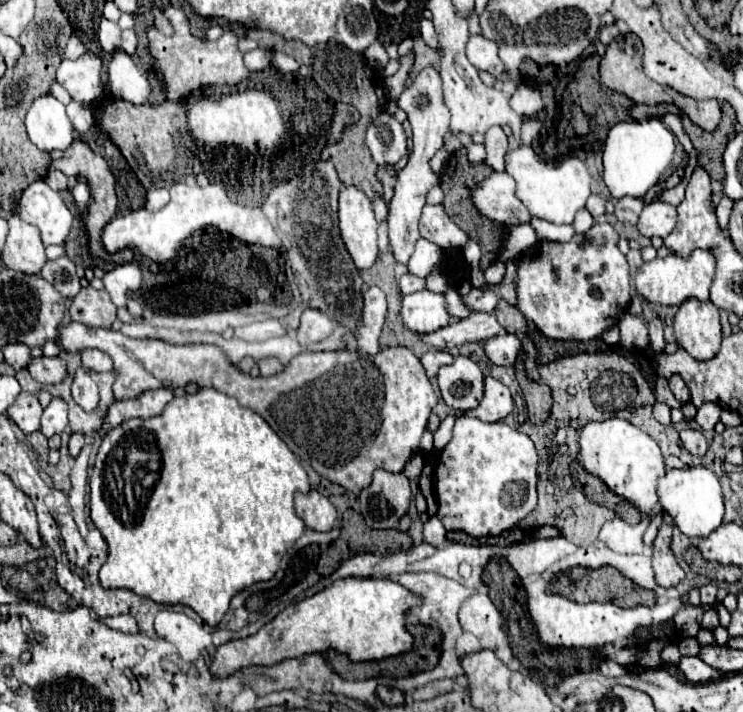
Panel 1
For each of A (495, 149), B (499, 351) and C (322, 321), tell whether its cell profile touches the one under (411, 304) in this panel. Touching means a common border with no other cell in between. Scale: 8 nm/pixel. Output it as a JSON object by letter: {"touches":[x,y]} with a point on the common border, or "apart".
{"A":"apart","B":"apart","C":"apart"}

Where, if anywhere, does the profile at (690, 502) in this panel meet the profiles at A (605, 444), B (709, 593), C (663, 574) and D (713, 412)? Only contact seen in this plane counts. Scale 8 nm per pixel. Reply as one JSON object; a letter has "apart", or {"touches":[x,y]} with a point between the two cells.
{"A":{"touches":[657,485]},"B":"apart","C":{"touches":[670,516]},"D":"apart"}

